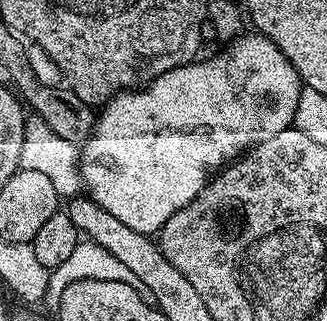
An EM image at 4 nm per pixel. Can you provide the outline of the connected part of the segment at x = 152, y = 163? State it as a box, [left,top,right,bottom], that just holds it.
[78,31,302,235]

